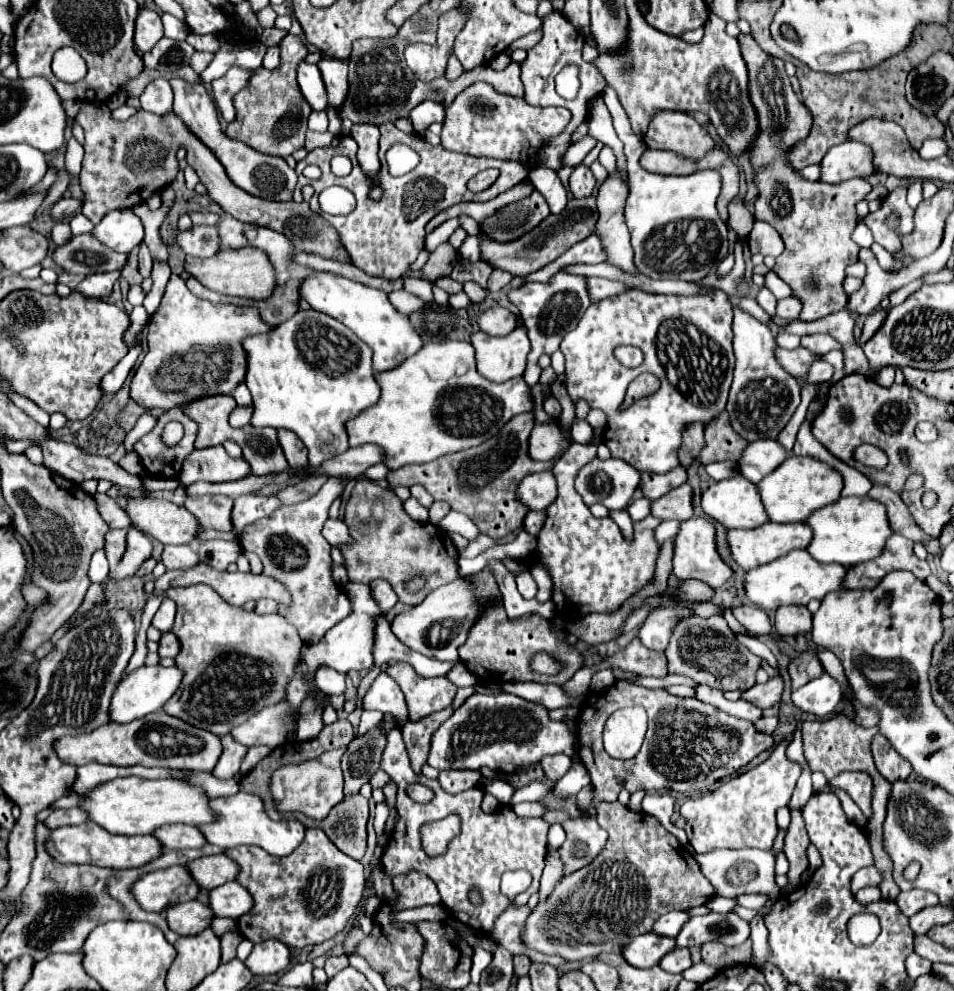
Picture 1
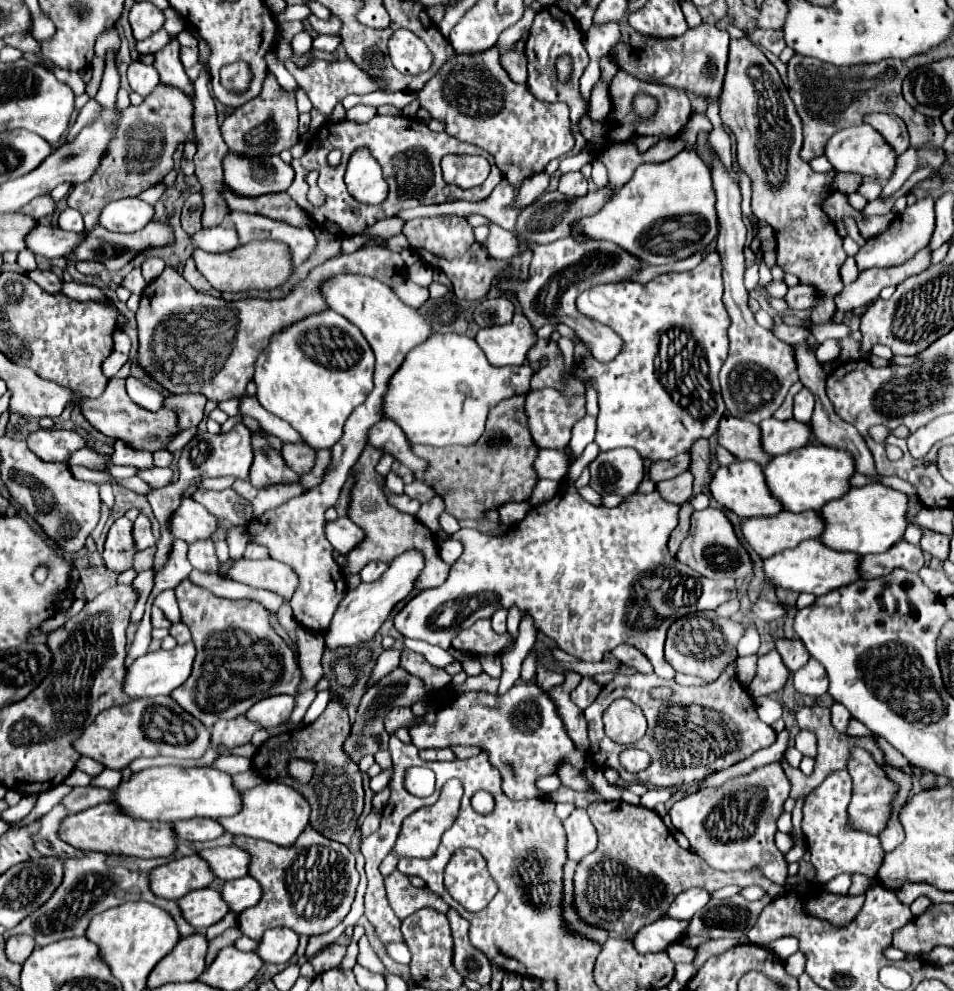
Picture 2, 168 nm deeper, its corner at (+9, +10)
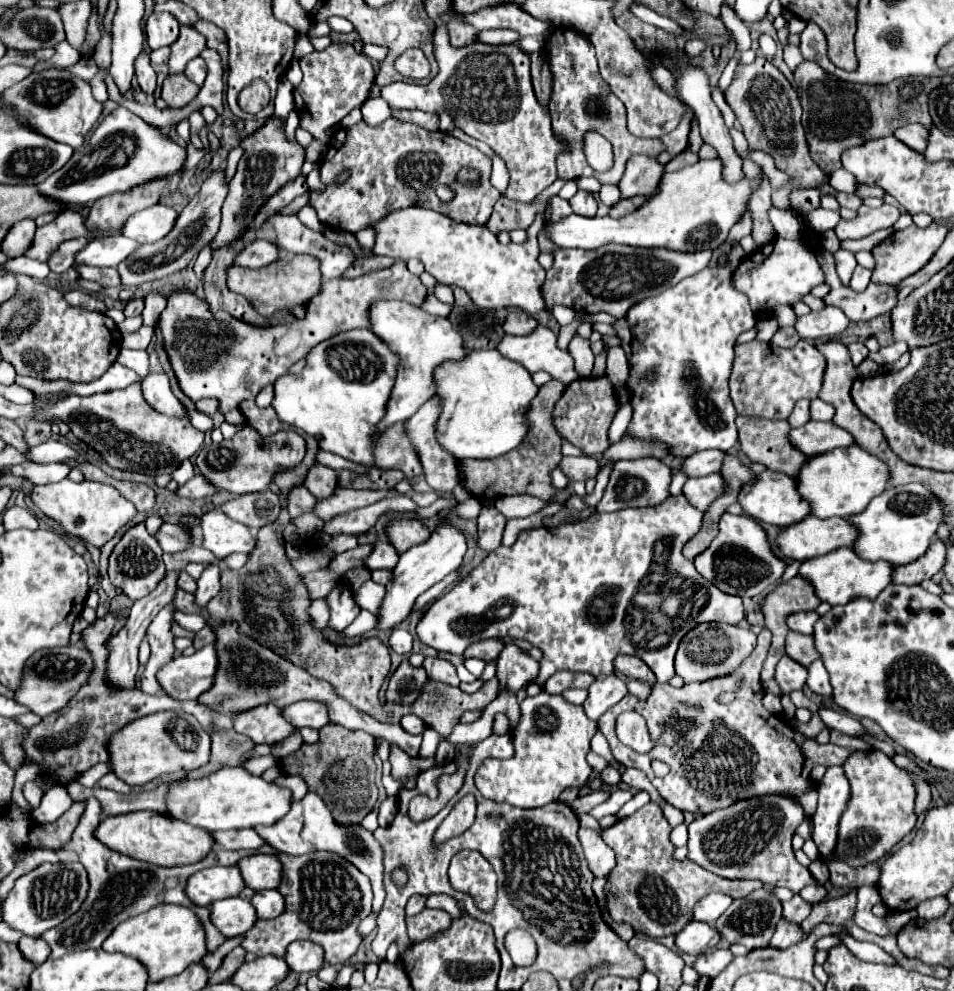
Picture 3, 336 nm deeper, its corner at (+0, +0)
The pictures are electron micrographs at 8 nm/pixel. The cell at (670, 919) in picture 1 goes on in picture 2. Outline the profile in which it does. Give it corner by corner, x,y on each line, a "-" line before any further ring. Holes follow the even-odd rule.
688,889
682,891
670,905
668,917
672,919
690,919
694,913
698,913
706,903
710,901
710,893
704,889

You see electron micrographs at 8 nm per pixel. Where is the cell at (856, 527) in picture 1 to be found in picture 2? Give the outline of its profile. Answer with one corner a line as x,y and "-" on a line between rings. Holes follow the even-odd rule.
880,483
852,487
846,497
830,501
830,505
820,509
822,519
826,521
826,529
822,531
820,541
822,545
830,545
830,549
852,551
860,557
868,553
884,553
902,539
902,533
908,527
906,503
908,499
904,493

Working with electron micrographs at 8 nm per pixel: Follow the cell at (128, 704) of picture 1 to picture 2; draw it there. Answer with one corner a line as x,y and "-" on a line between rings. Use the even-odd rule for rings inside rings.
186,643
186,645
176,645
172,651
164,651
164,649
158,649
158,651
150,651
142,657
138,657
128,669
126,669
126,677
124,677
124,683
122,683
122,689
126,695
130,695
132,699
134,697
156,697
156,695
170,695
176,687
180,687
188,675
190,675
190,669
192,669
192,661
194,661
194,655
196,655
196,649
192,643

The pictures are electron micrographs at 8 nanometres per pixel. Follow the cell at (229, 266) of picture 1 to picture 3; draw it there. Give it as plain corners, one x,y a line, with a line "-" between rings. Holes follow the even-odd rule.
289,255
279,257
267,267
261,269
247,269
247,267
229,267
227,271
227,287
239,295
245,295
257,313
263,317
273,317
277,311
293,309
295,305
307,305
321,287
321,271
319,271
319,259
311,255

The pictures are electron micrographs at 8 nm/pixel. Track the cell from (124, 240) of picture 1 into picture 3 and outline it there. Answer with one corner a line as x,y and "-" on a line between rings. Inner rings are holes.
157,203
149,209
143,209
137,215
133,215
125,223
123,235
129,239
135,239
139,243
155,243
171,231
171,227
175,225
175,219
177,219
175,209

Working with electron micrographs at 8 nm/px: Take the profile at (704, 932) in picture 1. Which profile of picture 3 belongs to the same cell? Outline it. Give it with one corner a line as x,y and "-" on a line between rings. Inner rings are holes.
765,885
761,889
755,889
749,897
735,899
731,907
717,919
715,927
721,933
721,937
727,939
729,943
741,943
747,949
759,949
769,945
779,919
781,919
781,901
773,895
773,887

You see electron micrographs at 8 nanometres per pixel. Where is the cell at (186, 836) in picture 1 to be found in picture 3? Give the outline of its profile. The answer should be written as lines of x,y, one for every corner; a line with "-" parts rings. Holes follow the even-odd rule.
231,829
231,831
217,831
213,833
215,843
223,845
225,849
259,849
267,845
263,837
257,835
253,829

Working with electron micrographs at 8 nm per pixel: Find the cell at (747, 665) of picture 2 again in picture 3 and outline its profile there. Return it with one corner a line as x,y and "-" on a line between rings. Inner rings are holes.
793,577
789,579
787,583
779,583
771,593
767,593
759,605
759,611
765,615
765,627
772,633
771,645
767,653
763,665
763,671
761,671
761,679
763,681
769,681
771,677
775,675
775,665
779,663
779,659
785,655
785,640
789,632
789,627
785,623
785,619
791,615
791,613
797,613
797,611
811,611
811,609
817,609
821,603
821,599
815,595
815,589
811,587
811,583
807,583
805,579
799,579
799,577

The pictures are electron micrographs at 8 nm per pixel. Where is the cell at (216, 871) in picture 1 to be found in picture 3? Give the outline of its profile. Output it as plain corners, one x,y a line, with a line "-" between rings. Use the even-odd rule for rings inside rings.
257,853
257,855
241,859
237,865
243,873
247,887
251,887
255,891
279,887
283,869
281,869
281,863
275,853

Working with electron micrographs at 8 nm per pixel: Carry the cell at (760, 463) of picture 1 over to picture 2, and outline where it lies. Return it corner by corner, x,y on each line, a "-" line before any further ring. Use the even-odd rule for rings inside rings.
774,417
760,423
760,445
764,453
770,453
772,457
790,453
794,449
800,449
808,443
810,427
806,423
800,423
796,419
790,421
776,421

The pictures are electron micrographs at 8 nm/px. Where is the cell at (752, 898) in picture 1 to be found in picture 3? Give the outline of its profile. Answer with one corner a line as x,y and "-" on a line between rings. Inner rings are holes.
765,795
737,801
727,809
703,815
687,825
687,859
725,879
759,879
767,885
787,887
799,893
807,885
817,885
809,869
797,863
791,849
791,837
803,819
801,805
787,797

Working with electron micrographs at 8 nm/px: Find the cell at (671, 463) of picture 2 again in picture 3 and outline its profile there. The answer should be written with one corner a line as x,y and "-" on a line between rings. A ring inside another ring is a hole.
697,451
695,455
685,459
683,469
687,471
689,477
703,477
717,473
719,467
723,465
723,459
725,459
723,451

